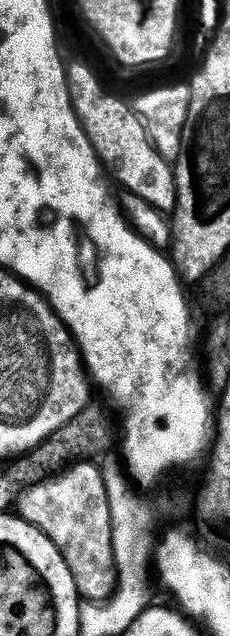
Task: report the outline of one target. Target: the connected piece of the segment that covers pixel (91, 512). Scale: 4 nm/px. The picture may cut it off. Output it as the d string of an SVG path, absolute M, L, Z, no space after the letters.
M80 460L53 473L53 478L45 477L41 486L28 494L26 518L62 552L81 599L97 604L106 603L112 597L117 578L110 500L101 467L92 462L95 461Z

